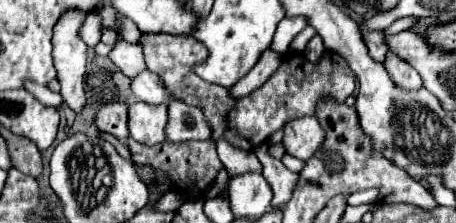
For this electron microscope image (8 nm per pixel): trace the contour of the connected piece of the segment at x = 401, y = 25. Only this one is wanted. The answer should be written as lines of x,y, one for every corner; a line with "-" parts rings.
404,17
404,19
398,19
398,21
394,21
390,27
382,29
382,33
384,33
384,35
388,35
388,33
400,33
400,31
406,31
406,29
410,29
412,21
416,21
416,19
414,19
414,17

